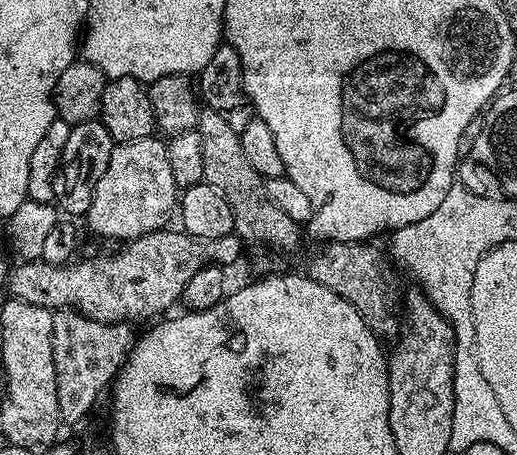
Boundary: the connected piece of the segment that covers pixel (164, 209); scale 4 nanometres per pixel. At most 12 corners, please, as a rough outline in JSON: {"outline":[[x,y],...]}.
{"outline":[[167,142],[112,145],[85,221],[103,238],[164,229],[177,187]]}

